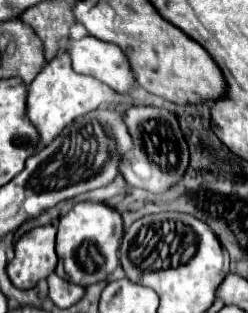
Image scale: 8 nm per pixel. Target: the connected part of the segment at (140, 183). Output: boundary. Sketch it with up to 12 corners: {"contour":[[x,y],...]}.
{"contour":[[168,109],[124,113],[134,141],[120,173],[162,193],[188,167],[188,145]]}

